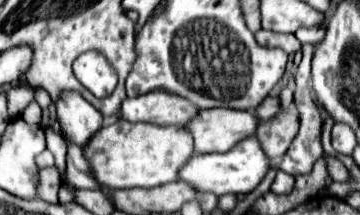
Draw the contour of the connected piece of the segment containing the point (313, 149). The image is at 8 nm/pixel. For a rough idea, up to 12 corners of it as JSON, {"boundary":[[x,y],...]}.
{"boundary":[[303,44],[295,106],[299,132],[281,170],[311,174],[323,156],[323,112],[311,88],[313,46]]}

